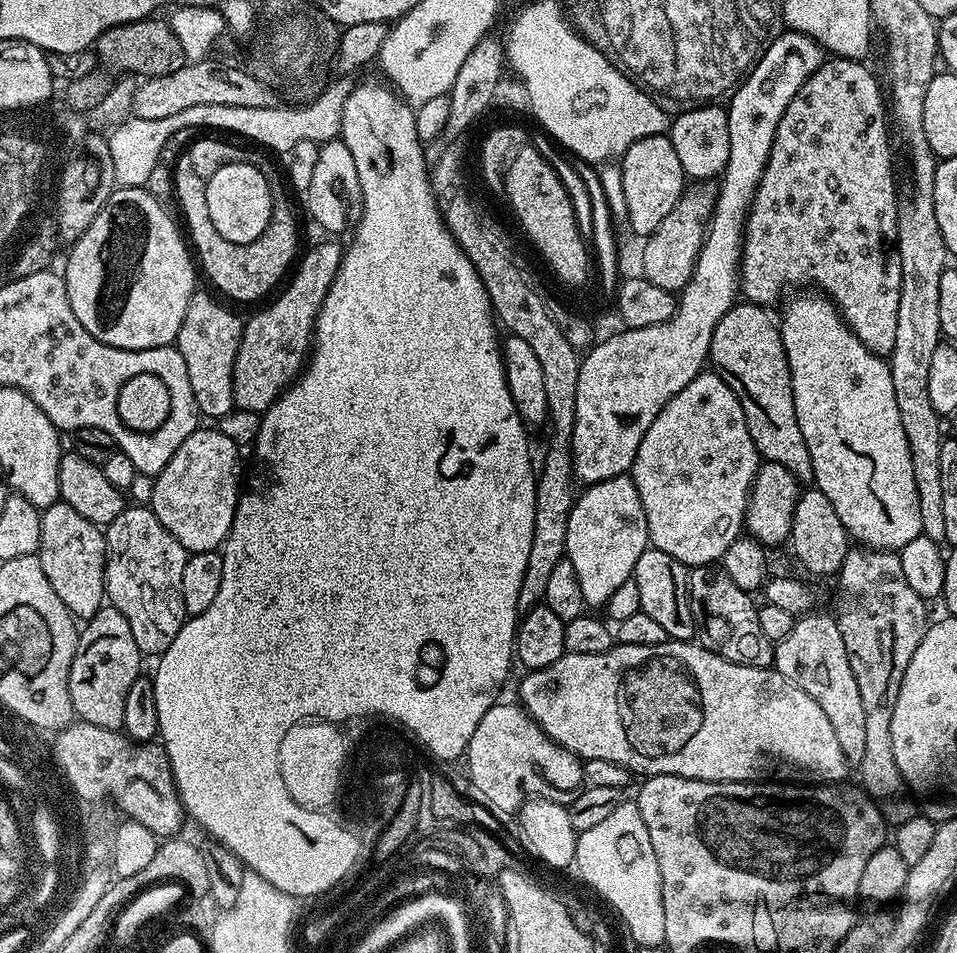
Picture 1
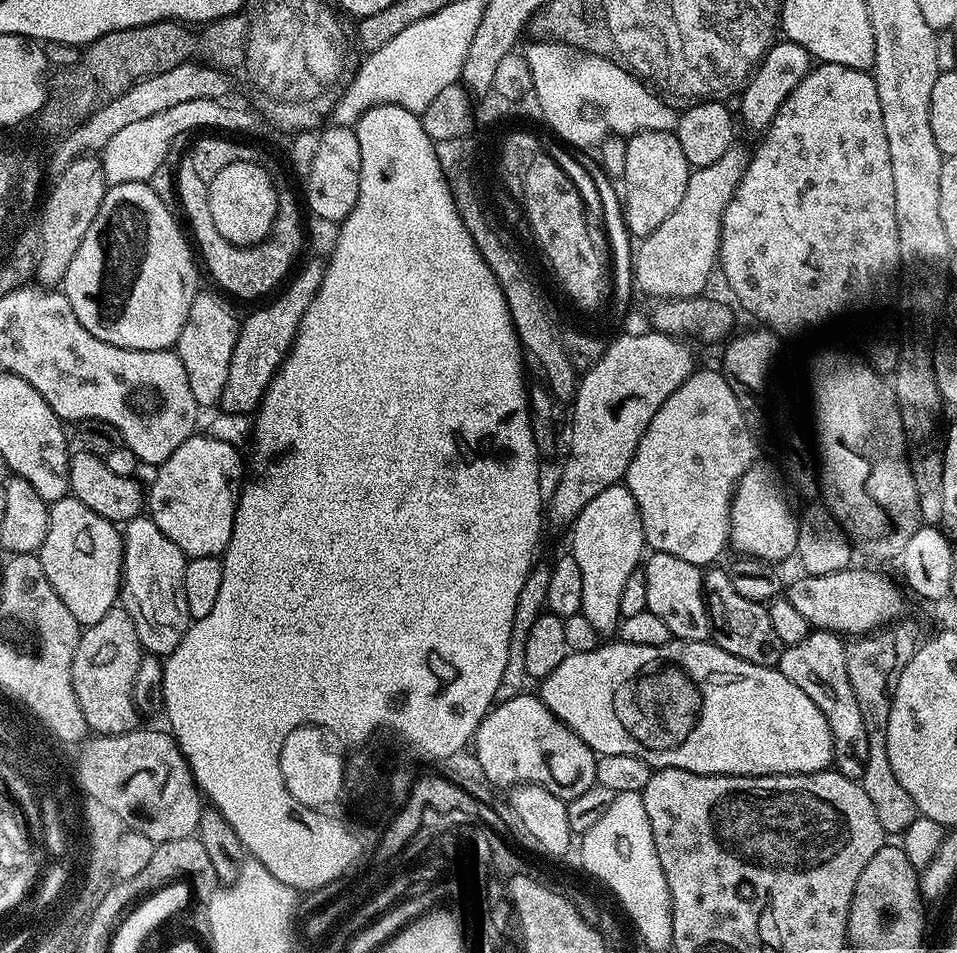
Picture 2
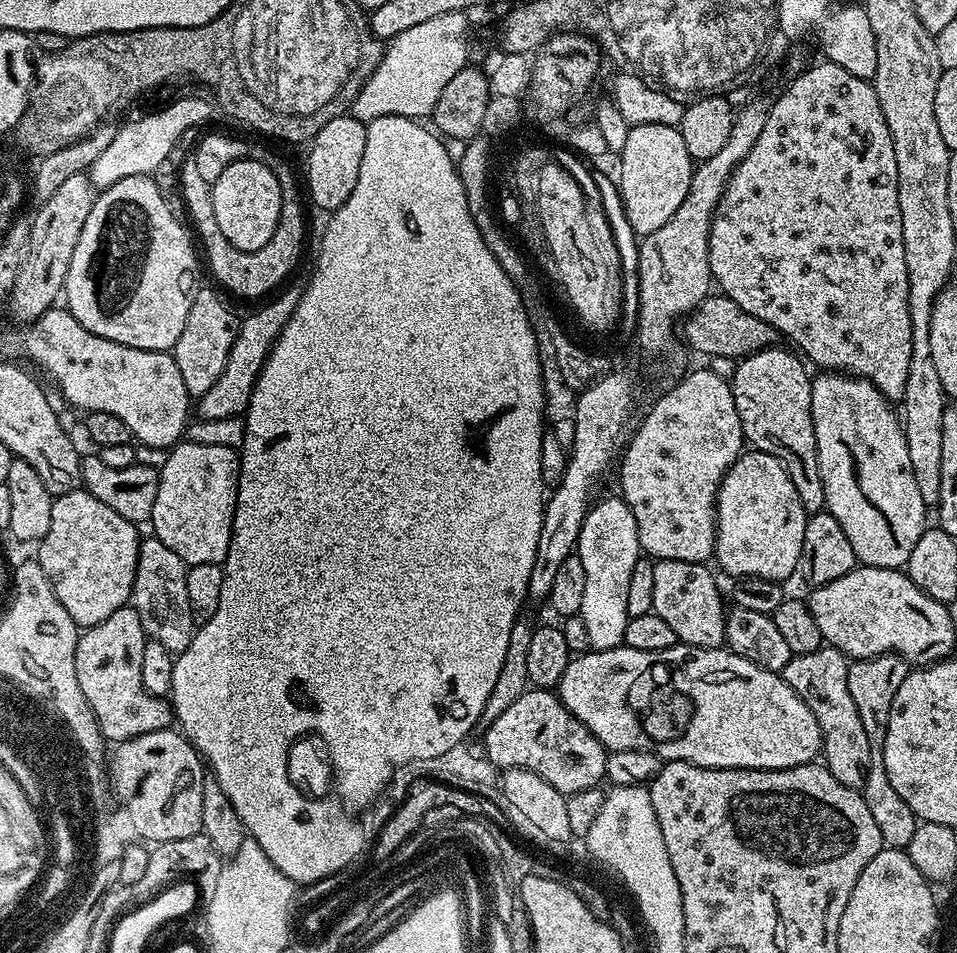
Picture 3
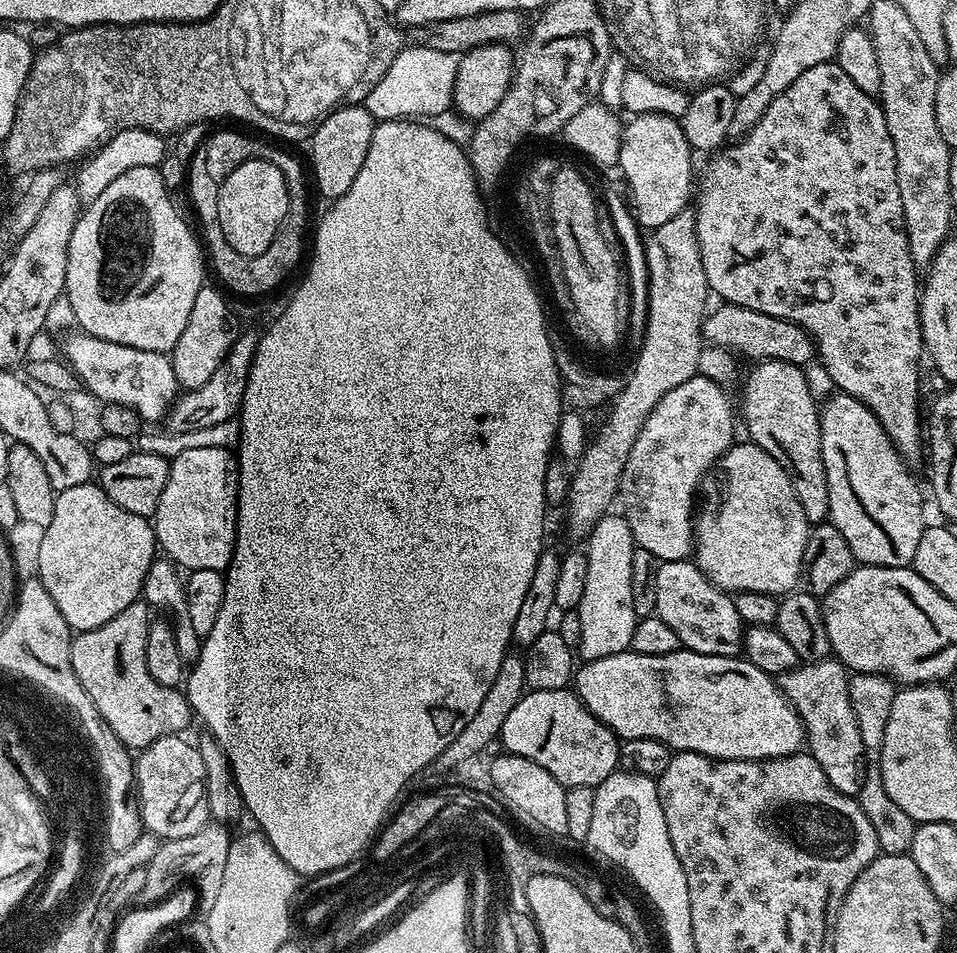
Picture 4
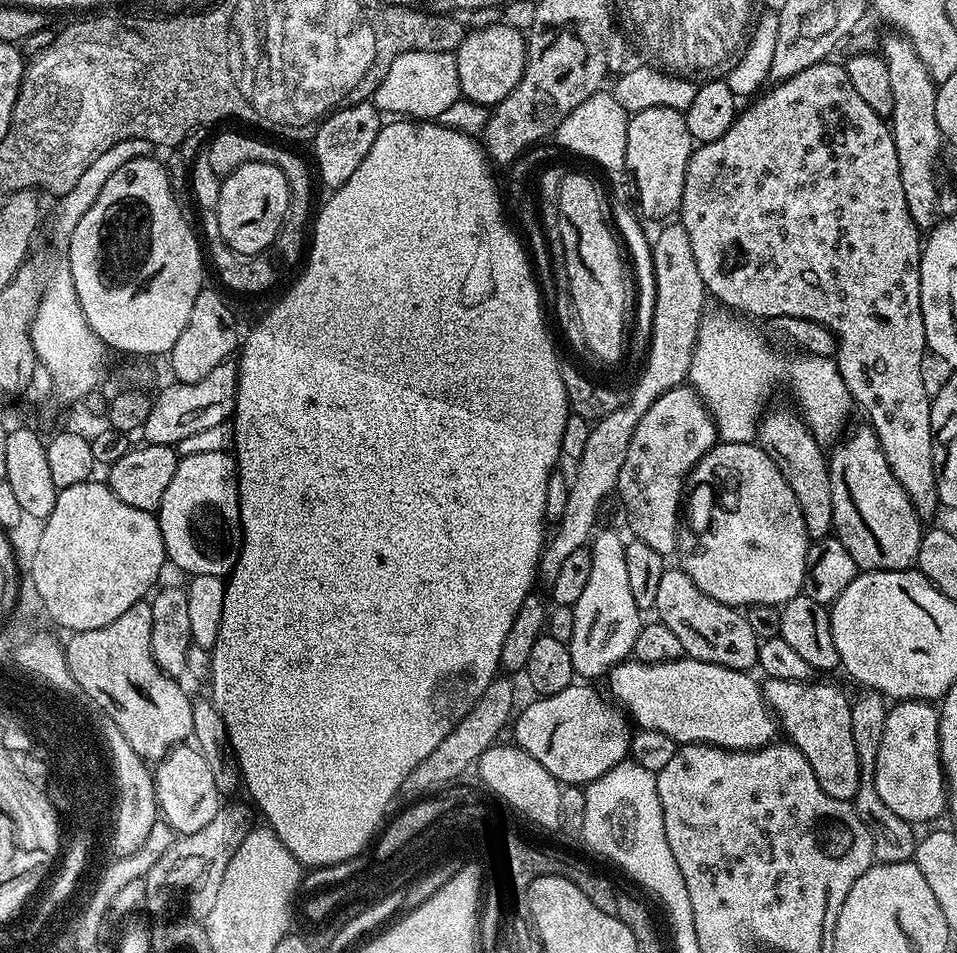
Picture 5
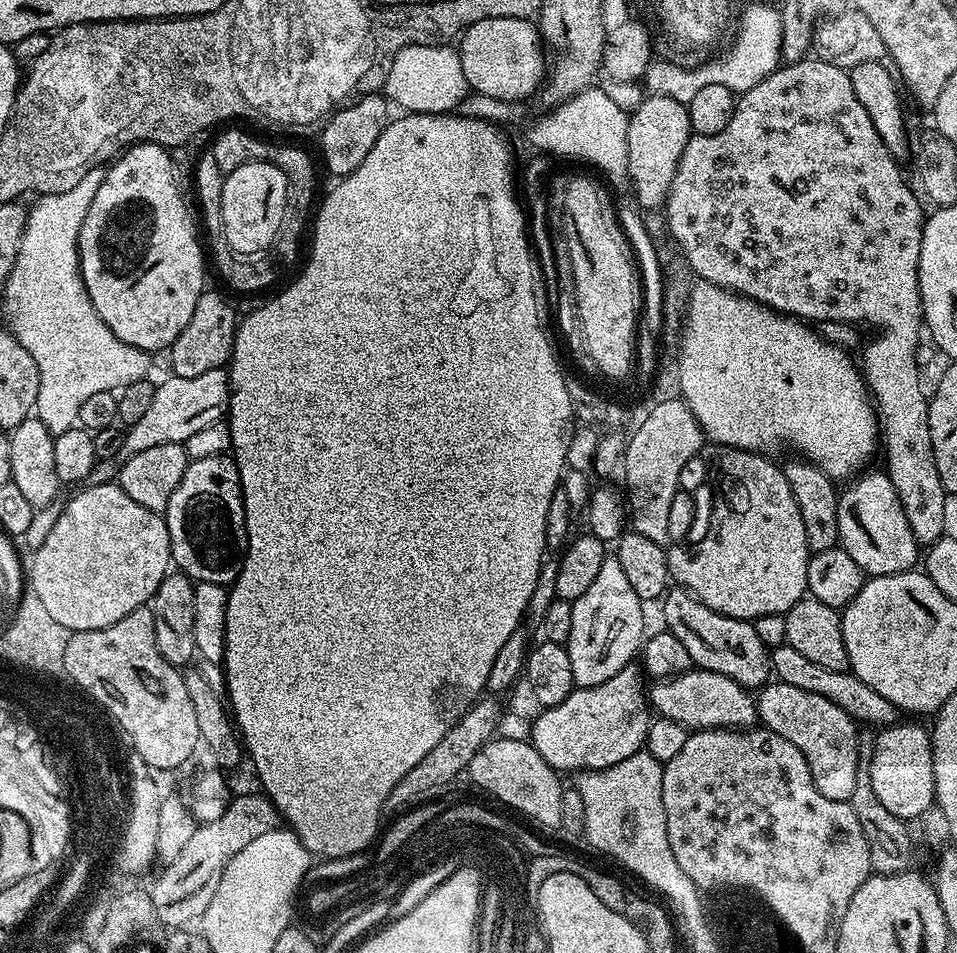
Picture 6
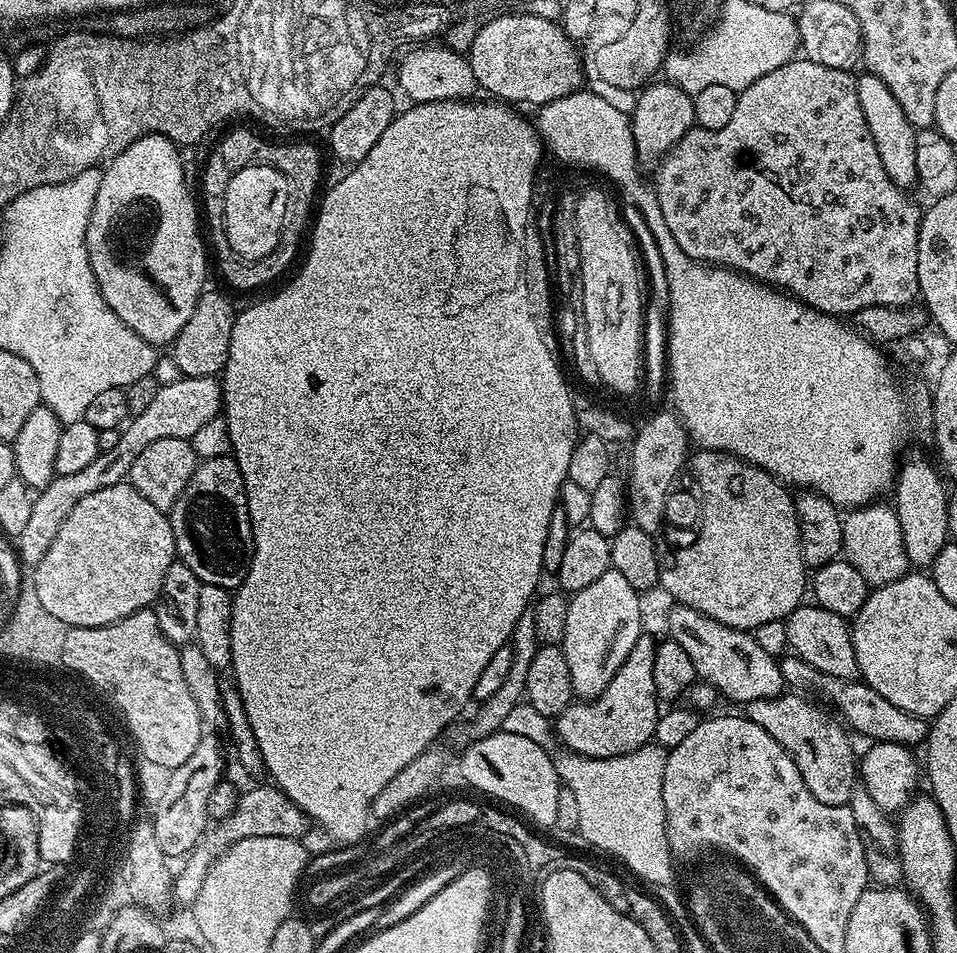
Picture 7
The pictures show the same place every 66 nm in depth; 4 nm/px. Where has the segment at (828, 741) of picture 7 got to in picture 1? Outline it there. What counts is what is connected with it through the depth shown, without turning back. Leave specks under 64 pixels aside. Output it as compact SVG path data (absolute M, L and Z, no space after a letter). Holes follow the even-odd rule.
M816 611L799 617L790 634L775 645L774 667L822 706L838 737L838 746L842 746L842 754L846 754L849 765L859 766L862 754L866 754L866 709L862 706L862 694L858 694L858 682L854 682L854 670L850 670L846 642L842 642L842 630L836 625L836 616Z

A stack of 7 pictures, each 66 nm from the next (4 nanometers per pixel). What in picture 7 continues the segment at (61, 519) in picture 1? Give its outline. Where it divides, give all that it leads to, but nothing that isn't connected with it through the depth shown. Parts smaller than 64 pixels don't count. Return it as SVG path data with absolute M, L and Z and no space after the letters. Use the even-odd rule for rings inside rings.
M130 483L106 486L94 494L86 494L62 522L58 538L50 542L50 550L34 566L33 580L38 600L47 613L74 628L97 628L118 622L138 610L155 605L160 595L166 569L177 559L172 521L158 506L146 502Z

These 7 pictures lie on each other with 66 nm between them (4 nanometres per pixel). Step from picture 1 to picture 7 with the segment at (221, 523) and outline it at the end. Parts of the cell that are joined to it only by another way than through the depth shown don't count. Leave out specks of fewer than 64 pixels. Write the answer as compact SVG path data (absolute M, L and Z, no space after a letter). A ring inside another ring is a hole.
M231 455L200 460L186 490L174 502L170 513L176 555L183 564L198 574L201 584L213 584L229 590L240 587L252 561L254 542L250 510L242 470Z

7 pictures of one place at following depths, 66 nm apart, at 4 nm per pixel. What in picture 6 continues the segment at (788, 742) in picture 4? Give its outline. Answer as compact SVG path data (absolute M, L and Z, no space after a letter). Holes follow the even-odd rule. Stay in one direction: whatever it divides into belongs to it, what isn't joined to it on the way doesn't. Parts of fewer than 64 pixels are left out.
M693 667L679 676L660 678L650 688L650 704L665 720L673 720L689 730L735 728L747 730L757 723L753 693L724 674Z

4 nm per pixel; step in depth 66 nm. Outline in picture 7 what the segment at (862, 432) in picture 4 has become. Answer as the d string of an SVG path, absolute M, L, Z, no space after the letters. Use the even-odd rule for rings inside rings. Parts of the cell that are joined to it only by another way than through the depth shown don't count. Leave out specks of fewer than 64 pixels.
M873 502L862 508L851 509L843 517L844 550L843 559L849 560L866 578L872 588L881 588L898 578L909 575L910 565L906 558L906 542L902 542L902 526L898 526L895 507L884 505L884 502Z

